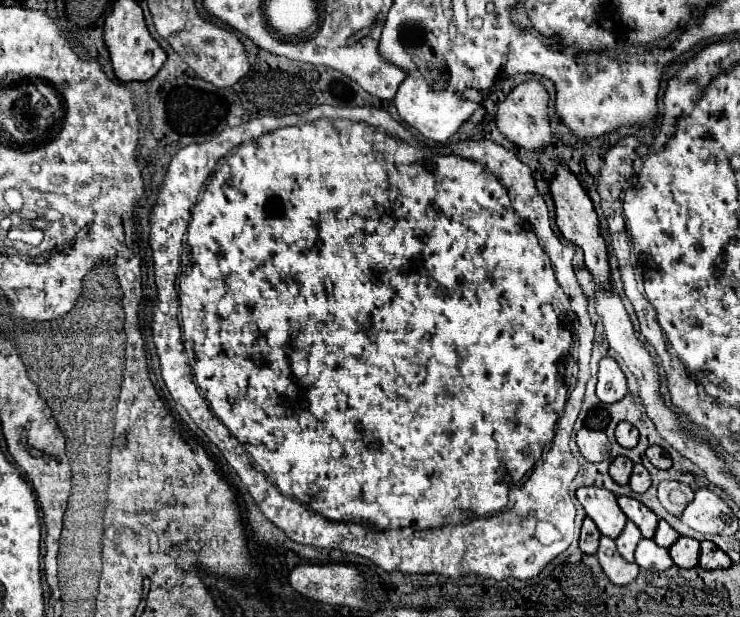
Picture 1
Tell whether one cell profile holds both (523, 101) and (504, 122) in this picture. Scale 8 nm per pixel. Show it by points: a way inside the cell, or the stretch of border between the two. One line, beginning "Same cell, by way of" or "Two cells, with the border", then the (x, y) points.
Same cell, by way of (514, 110)

